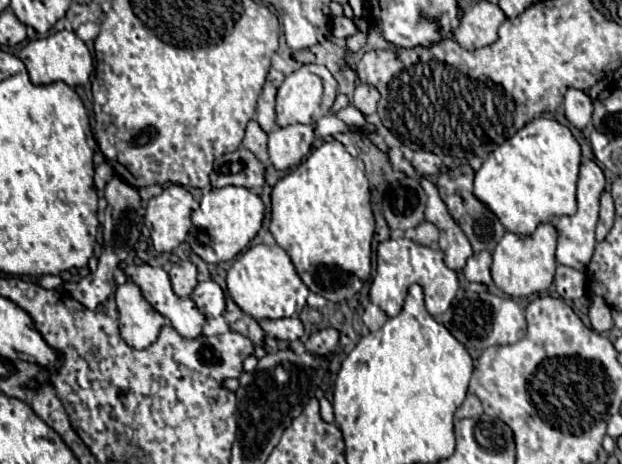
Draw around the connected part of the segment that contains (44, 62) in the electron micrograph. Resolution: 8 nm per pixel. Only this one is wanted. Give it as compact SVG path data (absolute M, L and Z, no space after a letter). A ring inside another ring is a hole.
M68 30L56 32L42 40L32 40L20 50L20 60L26 64L30 80L34 84L52 84L52 82L66 82L68 86L84 86L90 80L94 70L94 62L86 44Z

